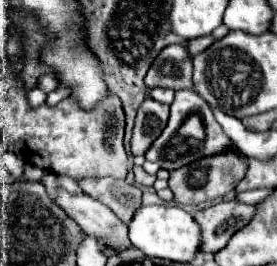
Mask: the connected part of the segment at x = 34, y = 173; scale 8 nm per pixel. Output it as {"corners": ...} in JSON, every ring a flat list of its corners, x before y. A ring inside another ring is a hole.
{"corners":[[26,163,24,166,23,176,28,181,39,182,46,173,46,170,40,169,30,163]]}

